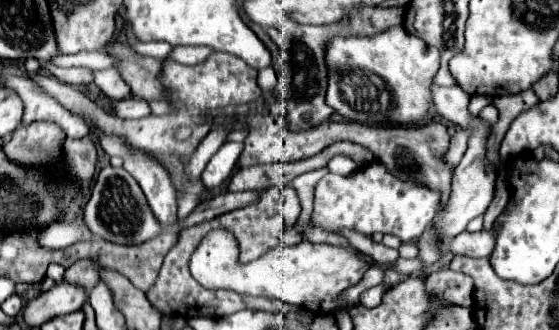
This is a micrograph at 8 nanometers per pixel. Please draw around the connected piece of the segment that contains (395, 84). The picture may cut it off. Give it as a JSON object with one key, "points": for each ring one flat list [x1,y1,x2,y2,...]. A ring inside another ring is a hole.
{"points":[[390,27,374,37,334,37,328,43,326,63,330,71,326,103,344,119,362,121,366,125,420,125,420,115,428,115,434,107,430,101,434,77,440,65,440,51,410,35,404,27]]}

